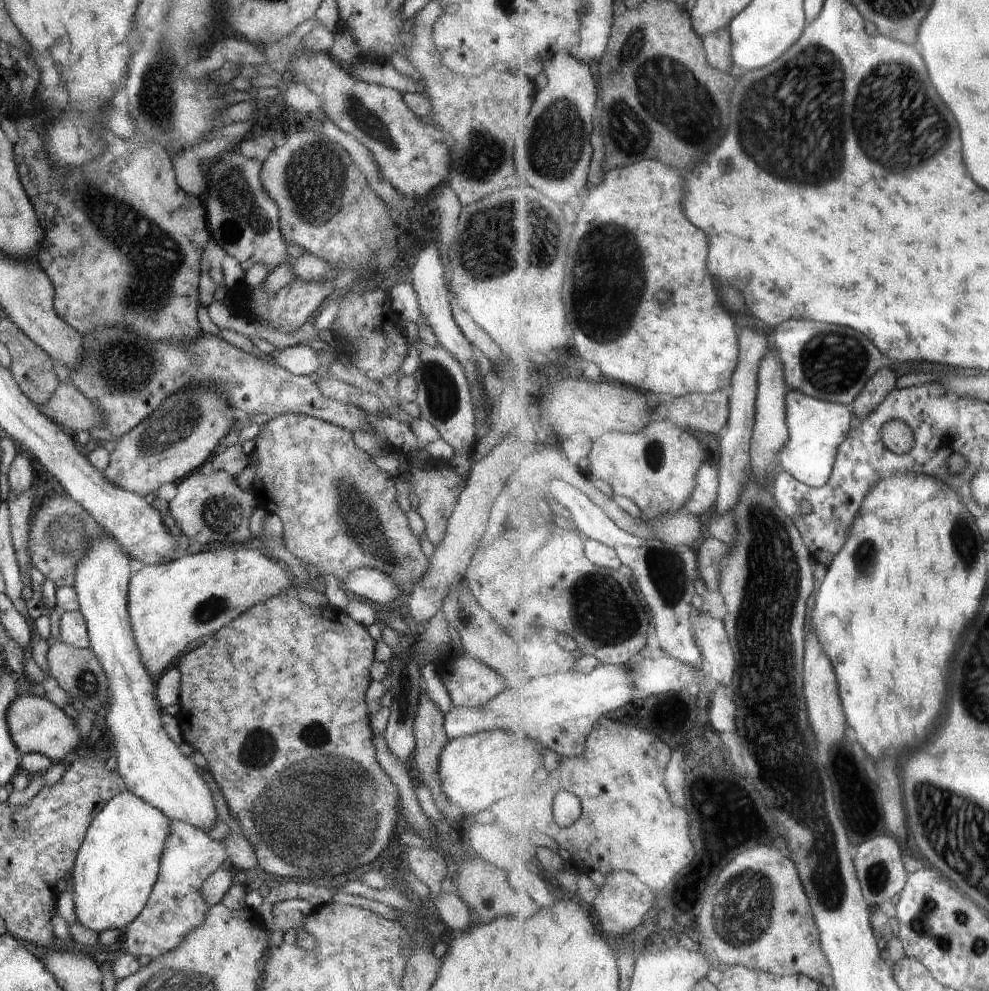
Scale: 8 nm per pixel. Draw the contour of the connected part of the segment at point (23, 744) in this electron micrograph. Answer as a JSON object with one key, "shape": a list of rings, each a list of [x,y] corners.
{"shape":[[[19,695],[6,712],[6,724],[16,750],[23,754],[42,754],[55,762],[61,762],[69,752],[82,746],[82,736],[77,721],[66,715],[46,697]]]}

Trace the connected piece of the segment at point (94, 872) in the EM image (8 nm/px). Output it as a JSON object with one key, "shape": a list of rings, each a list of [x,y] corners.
{"shape":[[[130,791],[115,796],[103,806],[88,827],[84,842],[78,849],[71,879],[74,881],[74,916],[75,922],[94,930],[96,934],[104,930],[119,930],[140,916],[152,889],[158,882],[159,864],[164,852],[164,842],[168,838],[170,819],[161,810],[144,802]]]}

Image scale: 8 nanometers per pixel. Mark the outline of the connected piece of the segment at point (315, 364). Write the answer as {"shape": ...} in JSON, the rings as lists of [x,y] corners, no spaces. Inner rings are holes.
{"shape":[[[296,344],[291,347],[280,348],[272,353],[272,358],[278,367],[286,369],[293,375],[316,377],[316,372],[322,366],[329,369],[333,362],[324,364],[319,352],[306,344]]]}

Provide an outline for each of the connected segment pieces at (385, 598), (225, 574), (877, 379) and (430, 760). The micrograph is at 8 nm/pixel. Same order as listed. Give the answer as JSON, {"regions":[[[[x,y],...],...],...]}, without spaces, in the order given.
{"regions":[[[[356,568],[339,582],[359,598],[365,598],[371,604],[375,603],[385,609],[388,604],[403,596],[403,589],[388,574],[376,568]]],[[[257,543],[242,546],[224,544],[213,552],[208,550],[179,555],[178,559],[160,566],[137,566],[128,584],[128,616],[144,668],[155,679],[162,677],[181,654],[189,651],[191,645],[197,645],[206,636],[228,626],[246,610],[266,602],[272,596],[286,592],[294,595],[299,585],[302,585],[301,582],[293,576],[288,567]]],[[[888,357],[886,361],[884,368],[870,380],[869,385],[854,403],[854,412],[860,419],[868,418],[876,408],[880,408],[888,395],[897,389],[898,372],[892,366],[888,366]]],[[[420,692],[413,730],[416,741],[414,762],[416,762],[419,779],[424,786],[430,788],[436,808],[440,810],[442,816],[446,817],[448,816],[446,810],[450,808],[452,802],[444,796],[438,778],[438,758],[442,748],[449,741],[443,727],[443,720],[444,714],[436,708],[436,704],[428,700],[426,692]]]]}

